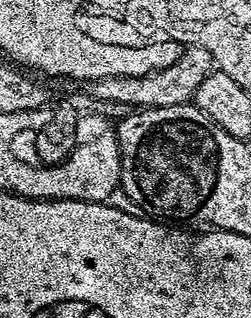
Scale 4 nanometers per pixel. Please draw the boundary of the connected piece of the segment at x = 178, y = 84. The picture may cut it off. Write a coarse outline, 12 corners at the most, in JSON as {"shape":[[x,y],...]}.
{"shape":[[190,45],[145,77],[93,81],[93,97],[132,111],[187,105],[213,71]]}

